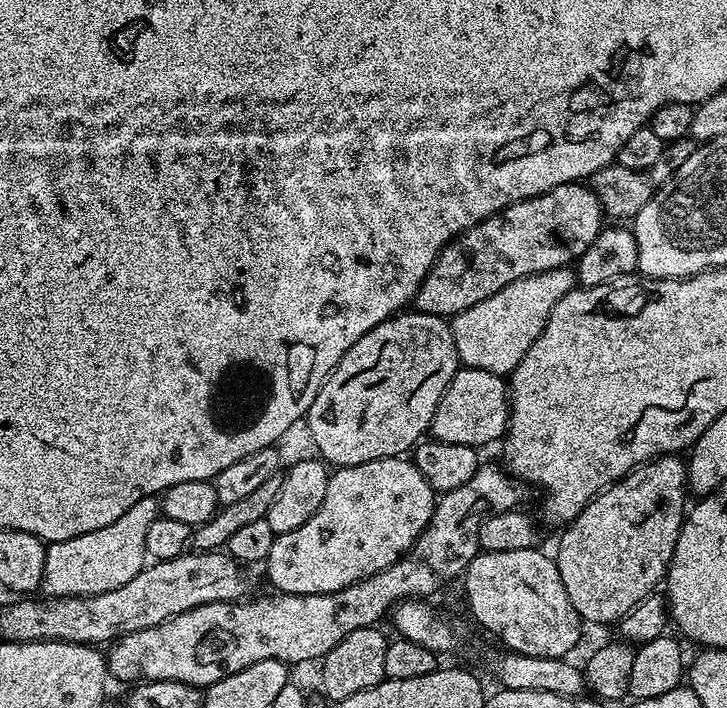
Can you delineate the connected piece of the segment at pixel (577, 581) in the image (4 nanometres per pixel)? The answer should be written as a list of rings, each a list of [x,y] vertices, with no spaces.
[[[679,455],[658,456],[646,464],[639,464],[633,472],[627,472],[617,484],[600,492],[563,529],[556,544],[554,559],[556,569],[566,586],[566,598],[579,614],[581,621],[592,624],[615,625],[638,602],[653,595],[668,575],[668,563],[672,561],[674,546],[678,542],[680,528],[684,524],[686,503],[684,492],[688,488],[688,469]]]

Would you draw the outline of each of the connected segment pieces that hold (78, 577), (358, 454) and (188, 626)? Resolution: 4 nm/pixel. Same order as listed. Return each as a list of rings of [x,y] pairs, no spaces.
[[[155,497],[139,499],[126,513],[101,530],[60,543],[48,544],[44,556],[43,591],[51,597],[93,596],[125,585],[145,567],[146,533],[160,515],[159,501]]]
[[[404,310],[374,326],[374,330],[362,334],[362,338],[346,350],[310,406],[306,425],[313,446],[321,452],[317,453],[329,465],[341,468],[411,453],[431,429],[438,402],[459,367],[461,362],[454,346],[452,326],[443,316]]]
[[[488,462],[481,463],[474,478],[470,478],[470,482],[458,486],[458,490],[443,493],[437,499],[430,522],[412,544],[412,549],[405,552],[398,562],[394,562],[386,570],[330,594],[313,596],[272,594],[272,597],[264,596],[261,600],[248,600],[249,598],[241,599],[239,602],[219,600],[213,604],[203,604],[194,610],[186,610],[173,620],[167,620],[158,626],[150,626],[150,630],[138,630],[115,641],[106,652],[107,675],[113,681],[116,679],[136,682],[143,677],[145,681],[169,680],[192,684],[203,690],[209,684],[218,682],[238,670],[246,670],[246,666],[254,666],[254,662],[280,660],[283,664],[295,666],[304,664],[307,660],[313,662],[323,660],[326,654],[330,654],[330,650],[334,650],[334,646],[338,646],[338,642],[342,642],[342,638],[346,638],[346,634],[354,634],[354,630],[359,628],[379,625],[381,623],[379,620],[384,615],[385,619],[397,604],[413,598],[432,598],[443,584],[448,584],[451,580],[459,581],[463,577],[472,559],[481,551],[478,532],[482,530],[482,522],[486,522],[486,518],[490,518],[493,514],[513,511],[519,505],[516,503],[520,500],[521,485],[503,467],[500,468],[495,468]]]

